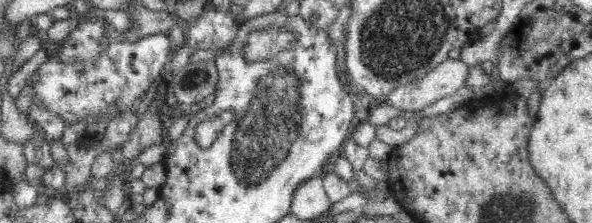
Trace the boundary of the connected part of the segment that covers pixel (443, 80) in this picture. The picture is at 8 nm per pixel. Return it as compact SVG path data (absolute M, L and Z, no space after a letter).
M460 59L446 60L425 78L396 87L388 94L385 102L401 108L409 116L414 111L432 106L441 98L454 94L466 83L470 69Z

